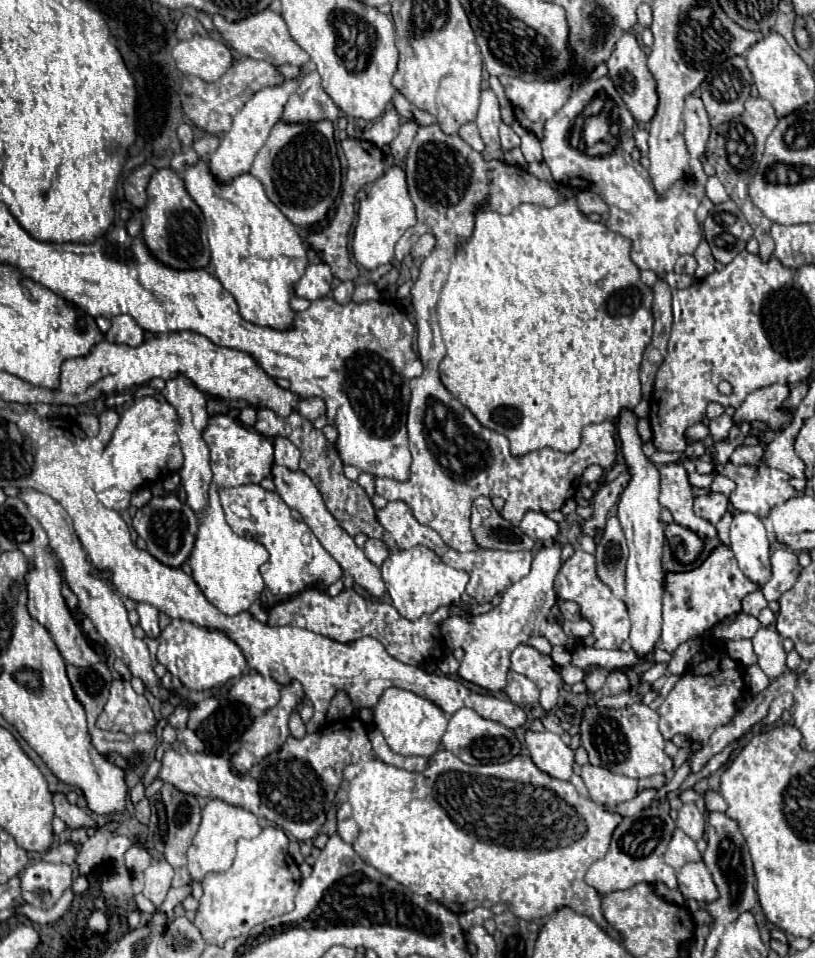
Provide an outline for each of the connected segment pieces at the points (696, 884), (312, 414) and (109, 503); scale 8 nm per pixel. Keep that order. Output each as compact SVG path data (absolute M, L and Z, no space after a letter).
M703 862L685 864L677 872L677 878L679 878L679 890L685 898L691 898L697 902L715 902L719 898L717 886Z
M305 398L305 400L299 402L299 410L297 412L301 412L301 416L305 416L307 420L313 422L321 414L325 414L325 402L321 398Z
M111 488L111 490L99 492L97 498L99 498L99 502L101 502L103 506L107 506L107 508L111 508L111 510L115 510L115 512L123 512L123 510L129 508L129 498L131 498L131 494L129 494L129 492L119 492L119 490L113 490L113 488Z

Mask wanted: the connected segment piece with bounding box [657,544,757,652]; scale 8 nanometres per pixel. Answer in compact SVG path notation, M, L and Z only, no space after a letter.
M719 544L711 550L699 568L689 572L667 572L665 574L665 626L657 642L657 648L675 652L681 642L697 638L711 630L715 624L731 614L741 612L741 602L747 594L755 592L757 584L751 582L737 566L733 550Z

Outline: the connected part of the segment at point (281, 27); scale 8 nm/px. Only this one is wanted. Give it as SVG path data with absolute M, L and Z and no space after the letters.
M263 10L259 14L253 14L245 20L239 22L227 22L223 16L211 16L215 28L221 32L223 40L227 42L229 48L237 50L243 56L255 58L255 60L265 60L271 62L275 66L283 66L283 64L293 64L293 66L305 66L311 58L305 50L301 50L293 38L289 36L289 28L283 20L281 14L273 12L273 10Z

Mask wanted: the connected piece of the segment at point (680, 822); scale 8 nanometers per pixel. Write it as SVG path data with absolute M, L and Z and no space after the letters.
M685 804L679 810L679 818L677 818L677 828L681 828L689 838L693 838L695 842L703 838L703 830L705 830L705 818L699 812L699 808L695 804Z

